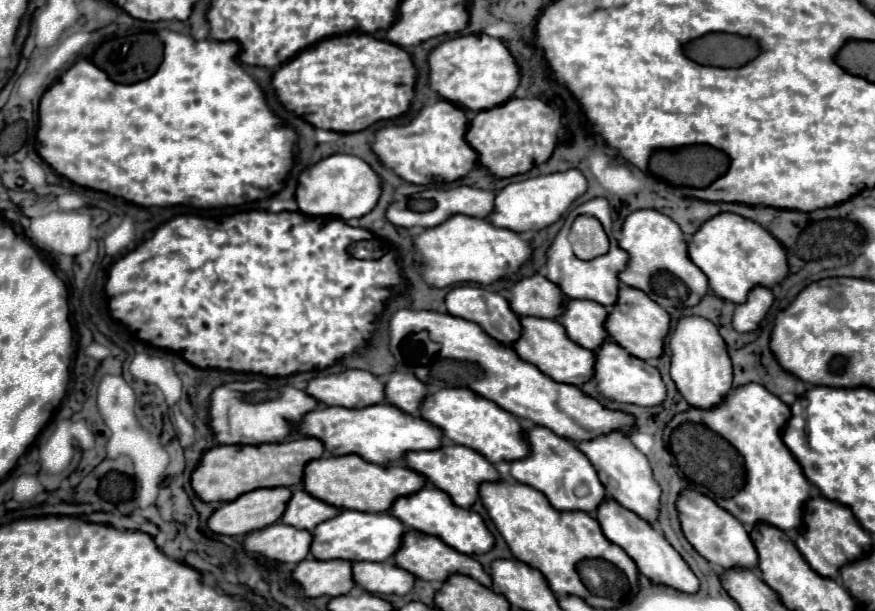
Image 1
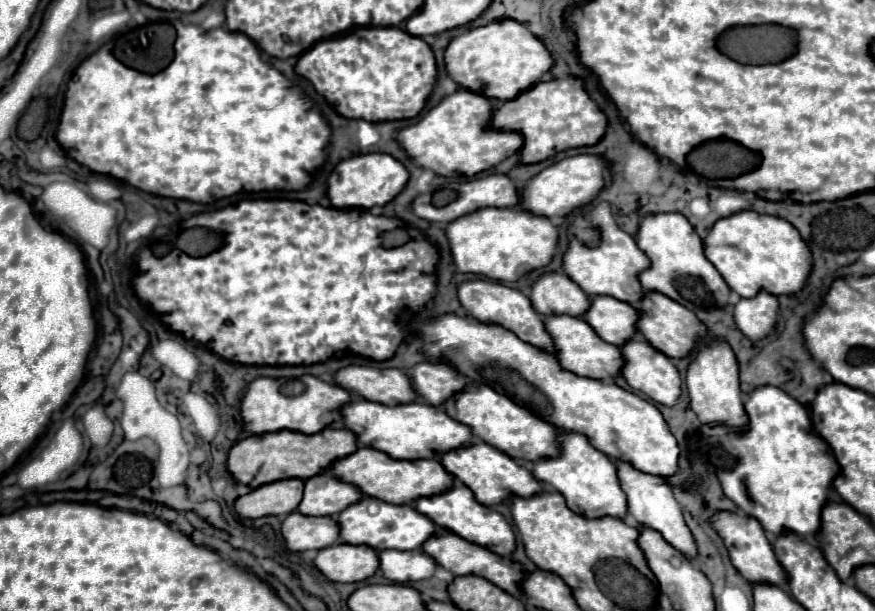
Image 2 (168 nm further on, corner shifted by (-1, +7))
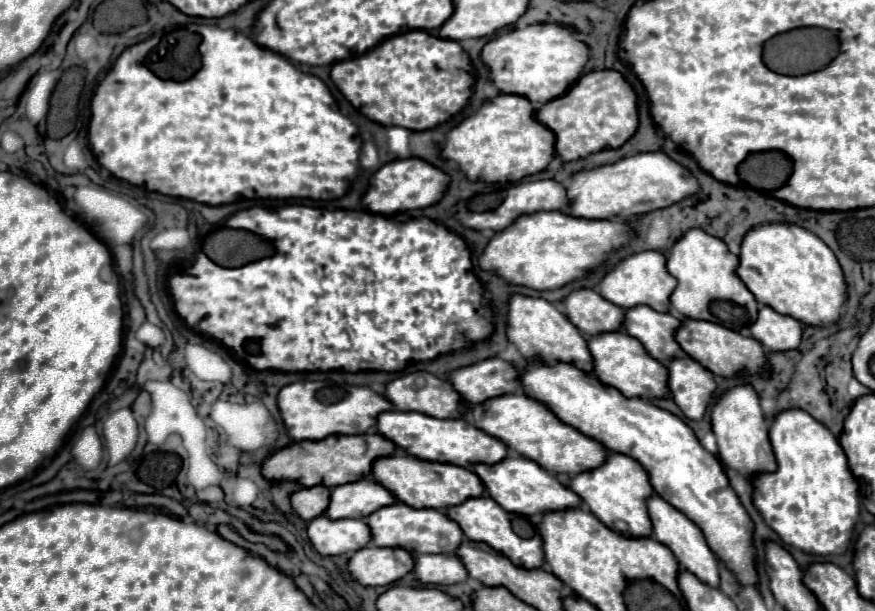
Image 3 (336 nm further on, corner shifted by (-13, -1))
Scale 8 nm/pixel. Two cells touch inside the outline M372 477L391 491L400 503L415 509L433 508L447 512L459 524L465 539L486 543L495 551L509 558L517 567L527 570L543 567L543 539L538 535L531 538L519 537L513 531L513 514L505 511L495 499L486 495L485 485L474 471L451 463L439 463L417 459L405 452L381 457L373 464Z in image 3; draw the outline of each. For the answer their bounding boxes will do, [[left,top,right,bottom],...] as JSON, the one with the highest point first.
[[372,452,486,511],[445,495,544,570]]

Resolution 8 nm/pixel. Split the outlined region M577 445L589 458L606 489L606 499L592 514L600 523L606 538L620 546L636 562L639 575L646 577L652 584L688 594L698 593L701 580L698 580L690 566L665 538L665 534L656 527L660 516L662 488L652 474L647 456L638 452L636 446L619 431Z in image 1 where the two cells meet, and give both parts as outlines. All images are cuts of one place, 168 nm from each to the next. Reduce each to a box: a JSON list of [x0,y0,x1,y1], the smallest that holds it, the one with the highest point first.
[[577,431,662,526],[592,497,701,594]]

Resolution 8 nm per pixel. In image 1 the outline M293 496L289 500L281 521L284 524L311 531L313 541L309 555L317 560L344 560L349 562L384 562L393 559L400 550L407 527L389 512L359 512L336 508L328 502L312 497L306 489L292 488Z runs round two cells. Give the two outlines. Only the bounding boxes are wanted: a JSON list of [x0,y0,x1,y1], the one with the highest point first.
[[281,486,341,531],[309,509,407,562]]

